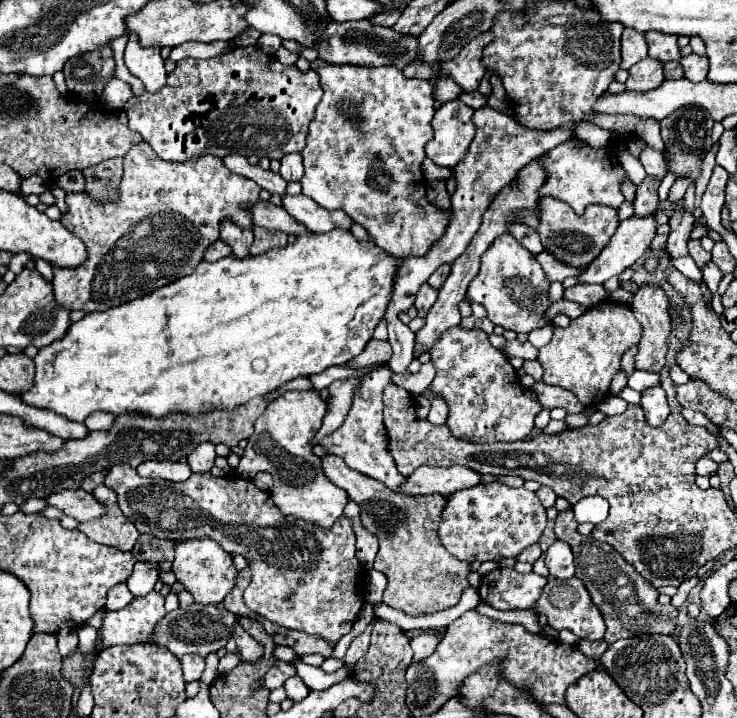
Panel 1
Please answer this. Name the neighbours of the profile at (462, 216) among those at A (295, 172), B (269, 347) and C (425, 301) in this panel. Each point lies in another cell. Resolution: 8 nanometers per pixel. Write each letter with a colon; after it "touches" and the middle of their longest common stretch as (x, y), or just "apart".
A: apart
B: touches (391, 287)
C: touches (417, 292)

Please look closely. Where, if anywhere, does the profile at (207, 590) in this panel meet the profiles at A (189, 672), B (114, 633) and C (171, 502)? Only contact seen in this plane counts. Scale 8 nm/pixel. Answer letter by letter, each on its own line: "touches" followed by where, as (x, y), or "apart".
A: apart
B: apart
C: touches (210, 538)

